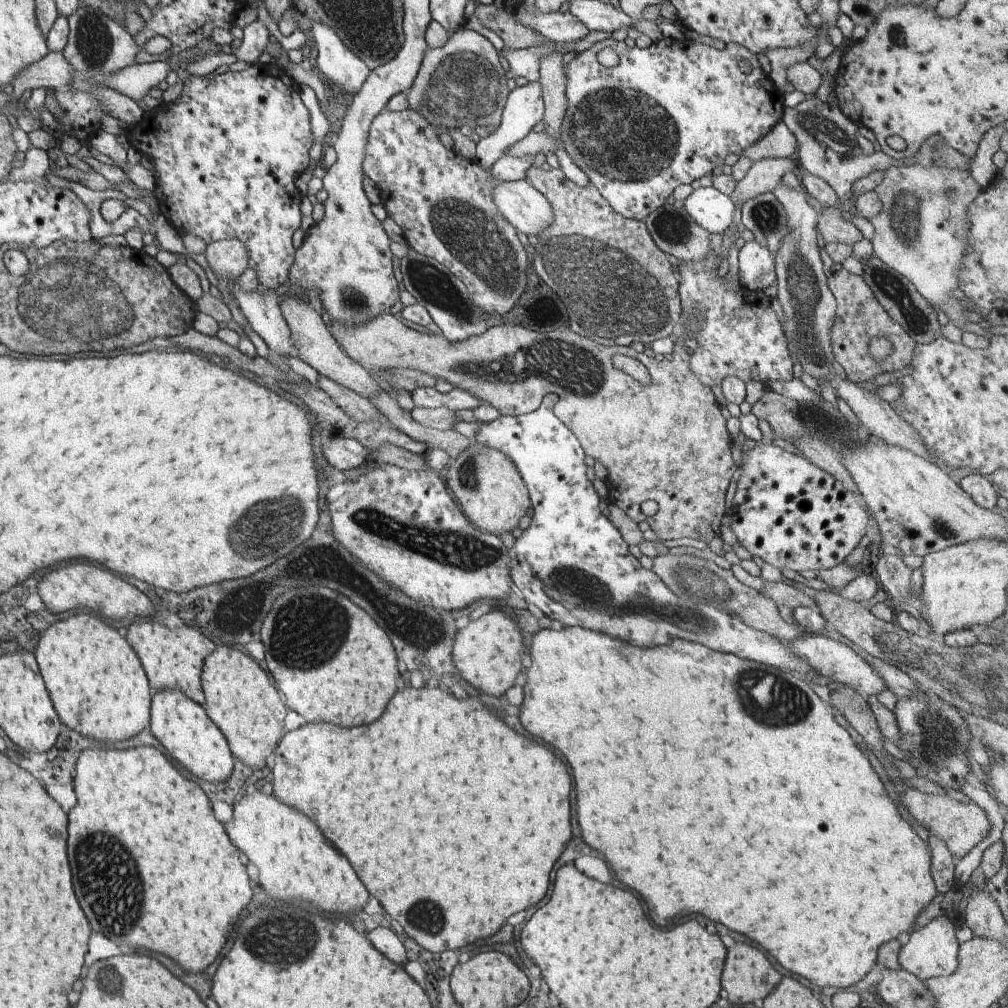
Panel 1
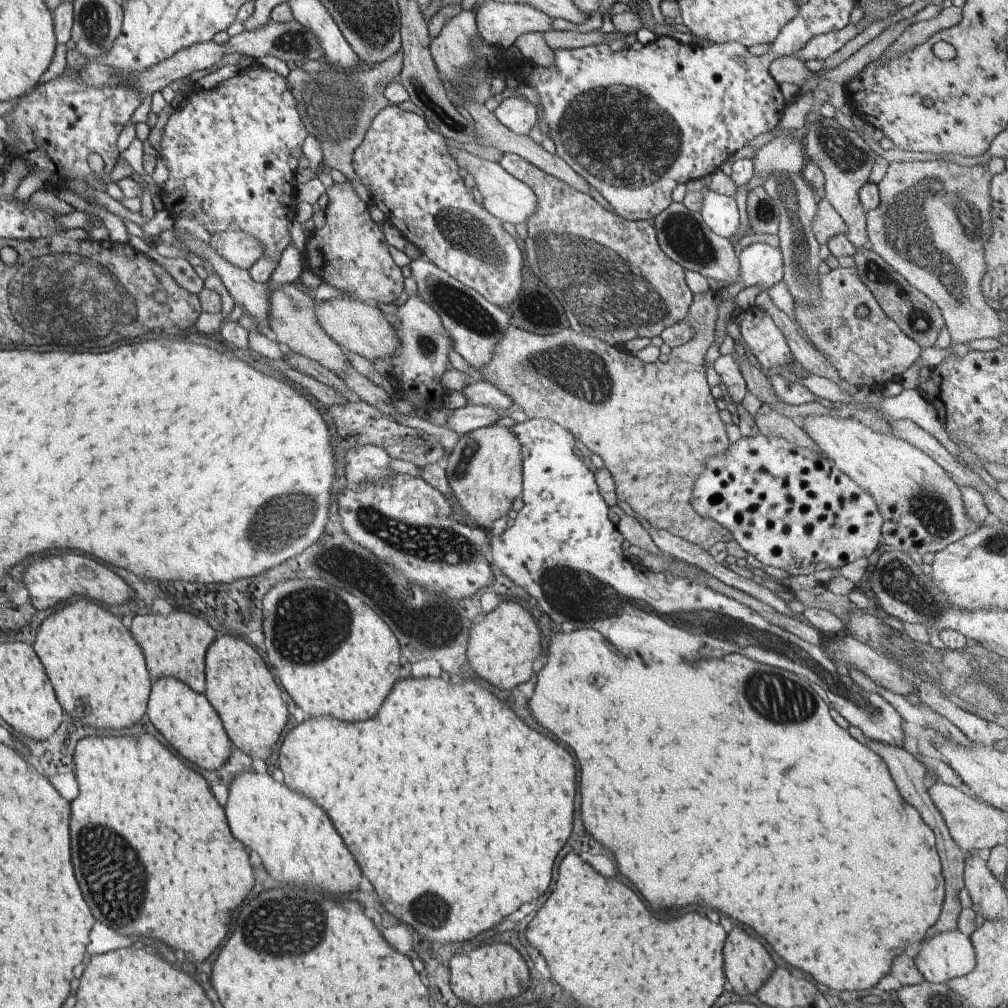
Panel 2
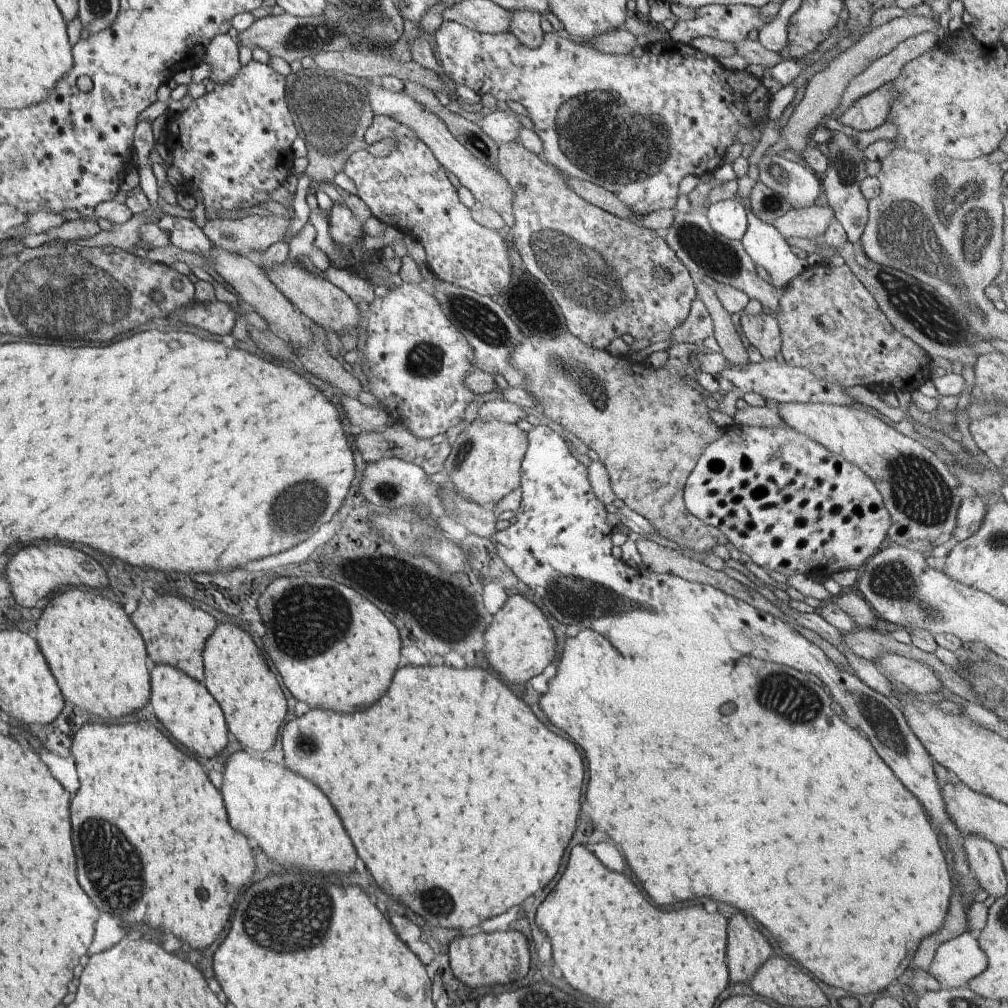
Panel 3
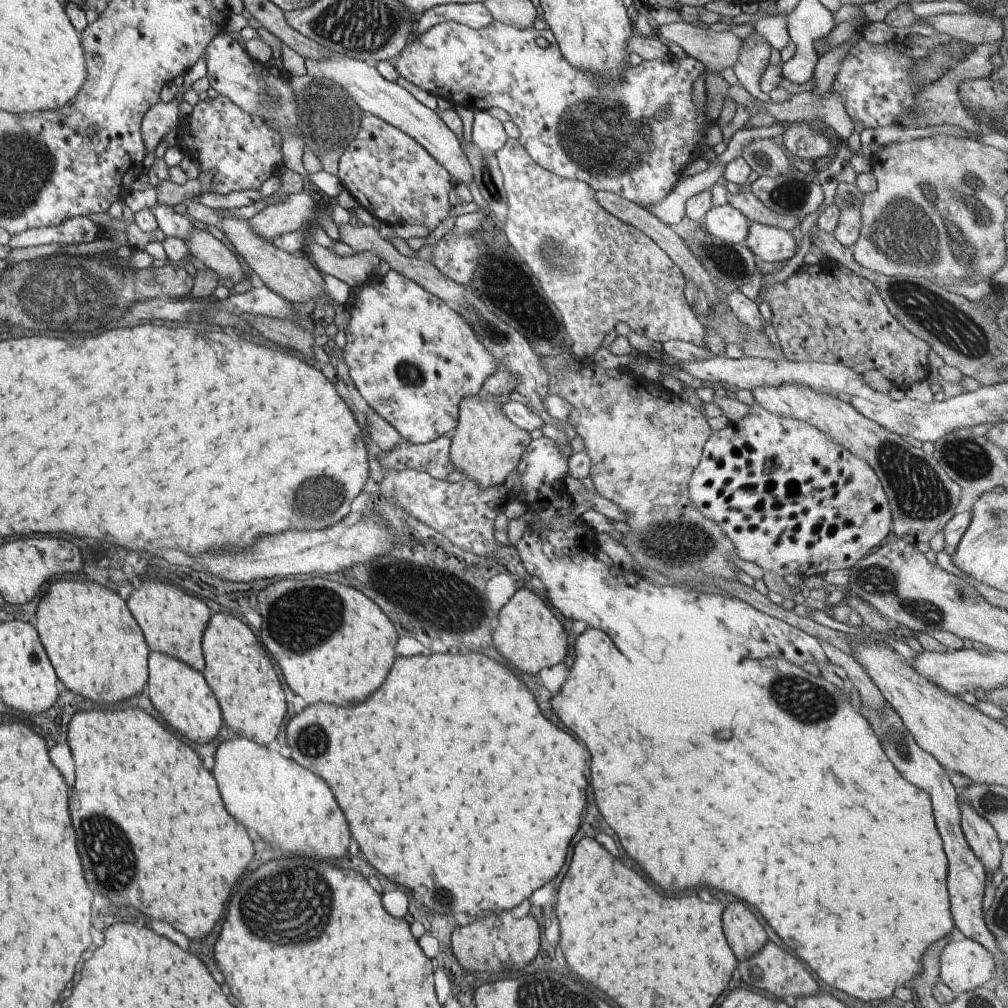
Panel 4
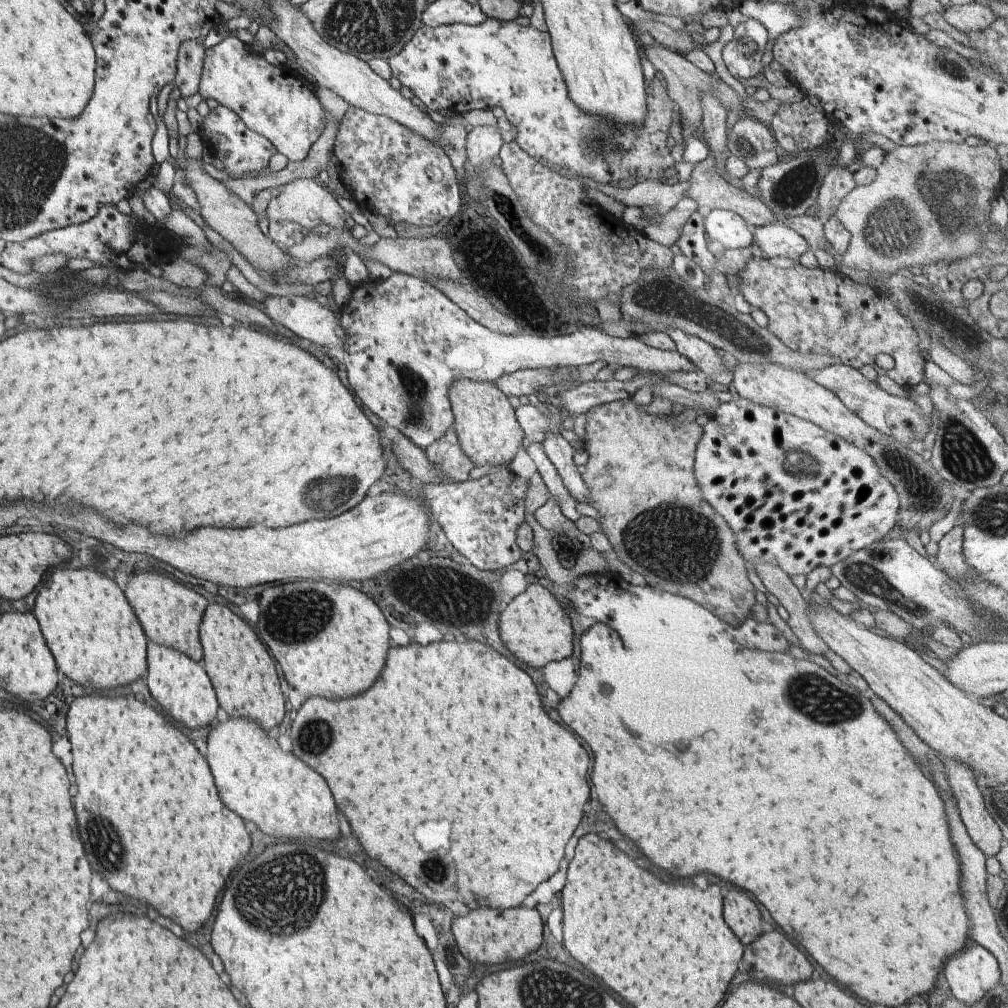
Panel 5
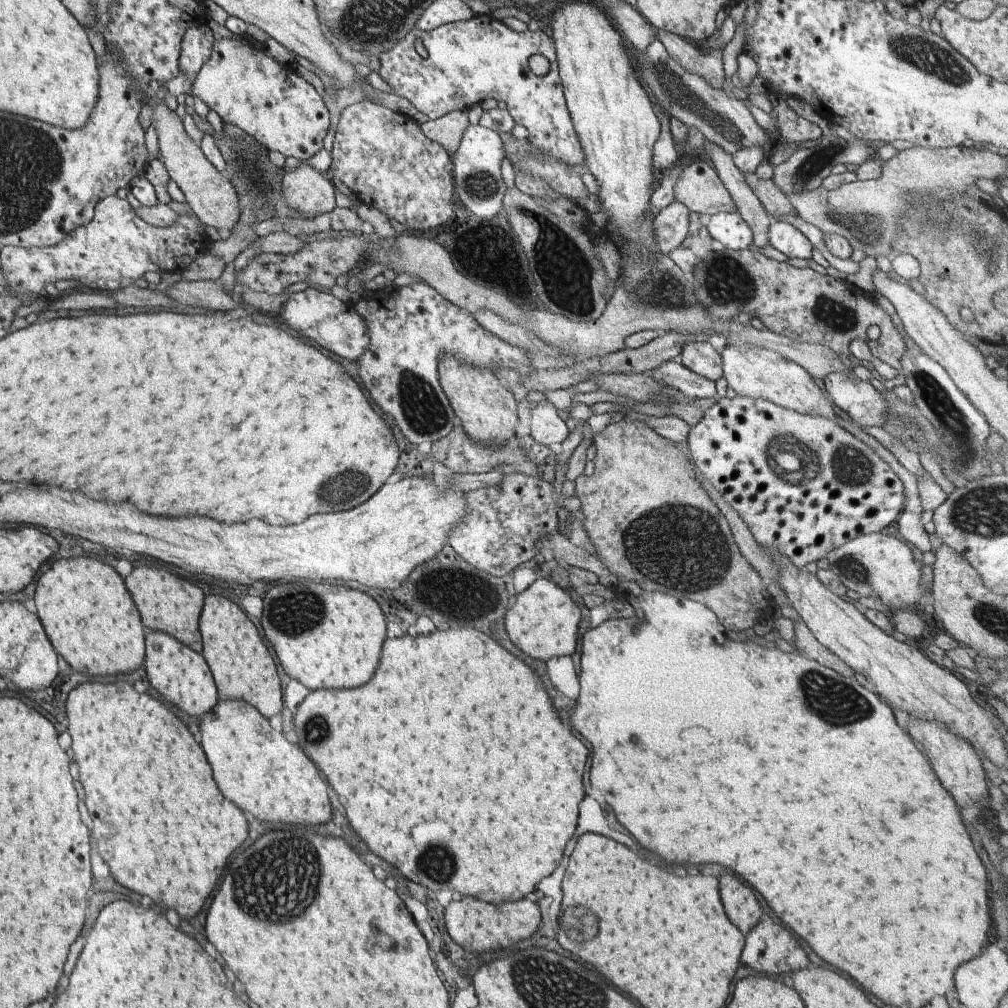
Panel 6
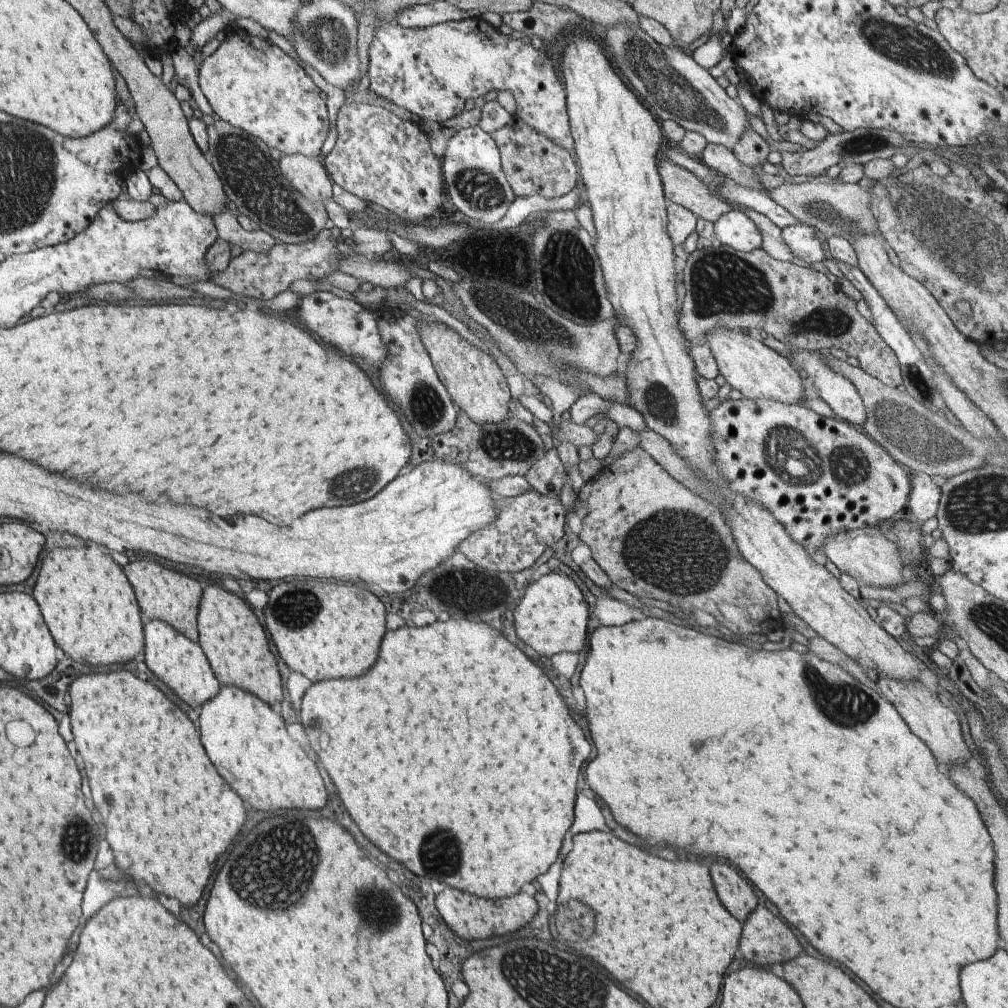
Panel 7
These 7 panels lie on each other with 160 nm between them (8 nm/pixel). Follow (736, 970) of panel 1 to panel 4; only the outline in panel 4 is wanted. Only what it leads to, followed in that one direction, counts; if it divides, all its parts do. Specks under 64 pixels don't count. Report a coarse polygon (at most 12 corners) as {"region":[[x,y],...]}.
{"region":[[744,902],[723,912],[724,936],[738,962],[760,952],[766,930]]}

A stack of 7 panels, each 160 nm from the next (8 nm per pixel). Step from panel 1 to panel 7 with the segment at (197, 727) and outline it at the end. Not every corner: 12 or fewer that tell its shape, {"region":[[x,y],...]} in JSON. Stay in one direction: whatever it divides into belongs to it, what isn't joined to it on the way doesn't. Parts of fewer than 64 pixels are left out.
{"region":[[146,619],[145,664],[201,706],[221,689],[198,642]]}

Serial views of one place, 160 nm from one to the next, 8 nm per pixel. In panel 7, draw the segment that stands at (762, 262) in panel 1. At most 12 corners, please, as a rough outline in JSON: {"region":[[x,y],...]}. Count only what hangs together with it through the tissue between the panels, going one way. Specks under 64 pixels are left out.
{"region":[[804,222],[781,229],[792,254],[806,264],[825,258],[822,234]]}

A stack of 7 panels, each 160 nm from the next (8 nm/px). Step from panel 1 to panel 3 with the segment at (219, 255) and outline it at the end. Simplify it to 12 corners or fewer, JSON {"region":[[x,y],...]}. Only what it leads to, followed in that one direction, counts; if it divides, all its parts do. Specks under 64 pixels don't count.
{"region":[[276,215],[207,219],[218,249],[246,257],[280,242],[289,220]]}

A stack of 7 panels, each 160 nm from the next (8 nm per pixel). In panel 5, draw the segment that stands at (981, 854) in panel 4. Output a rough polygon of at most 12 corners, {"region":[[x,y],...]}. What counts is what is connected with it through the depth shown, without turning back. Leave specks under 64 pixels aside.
{"region":[[940,757],[959,815],[986,858],[1003,834],[969,766]]}

